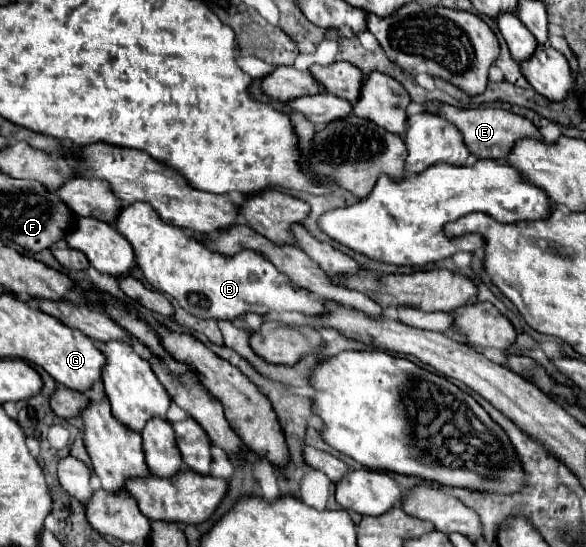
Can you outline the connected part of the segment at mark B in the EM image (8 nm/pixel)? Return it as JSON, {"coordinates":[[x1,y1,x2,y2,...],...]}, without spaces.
{"coordinates":[[146,203,122,207,116,219,116,229,128,239,134,249,138,269,146,281,170,295,190,315,200,319,236,319,242,313,266,311,298,311,304,315,324,313,320,299,306,289,294,287,262,253,242,249,234,257,214,253,200,245,198,239,186,237,182,229,162,223]]}

